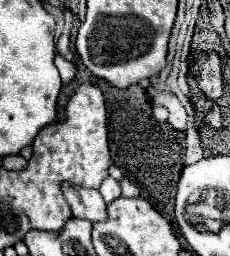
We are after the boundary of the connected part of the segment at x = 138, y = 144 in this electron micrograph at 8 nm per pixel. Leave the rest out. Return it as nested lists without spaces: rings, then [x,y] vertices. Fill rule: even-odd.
[[[77,53],[75,55],[75,77],[69,83],[63,83],[59,99],[57,99],[57,117],[63,117],[65,111],[65,103],[69,101],[71,91],[83,83],[83,81],[91,81],[93,85],[97,85],[105,99],[107,99],[107,107],[109,107],[109,141],[111,141],[111,157],[113,163],[123,171],[123,175],[127,179],[131,179],[139,191],[141,197],[147,199],[151,205],[157,205],[157,209],[161,209],[163,215],[171,215],[173,211],[173,199],[177,193],[177,181],[181,177],[181,171],[185,167],[185,133],[183,131],[175,131],[169,123],[157,123],[153,119],[151,113],[151,103],[147,99],[147,91],[141,89],[139,85],[133,85],[125,91],[117,91],[115,87],[109,87],[103,79],[97,79],[91,71],[85,71],[83,63],[79,61]]]

